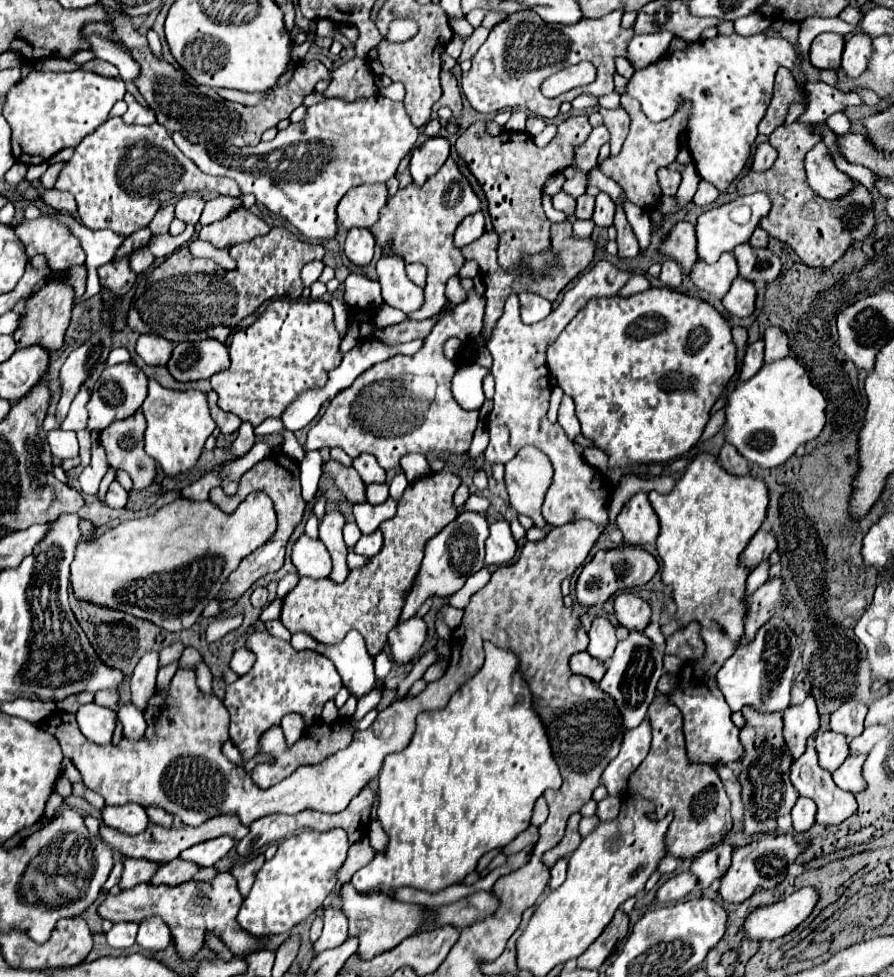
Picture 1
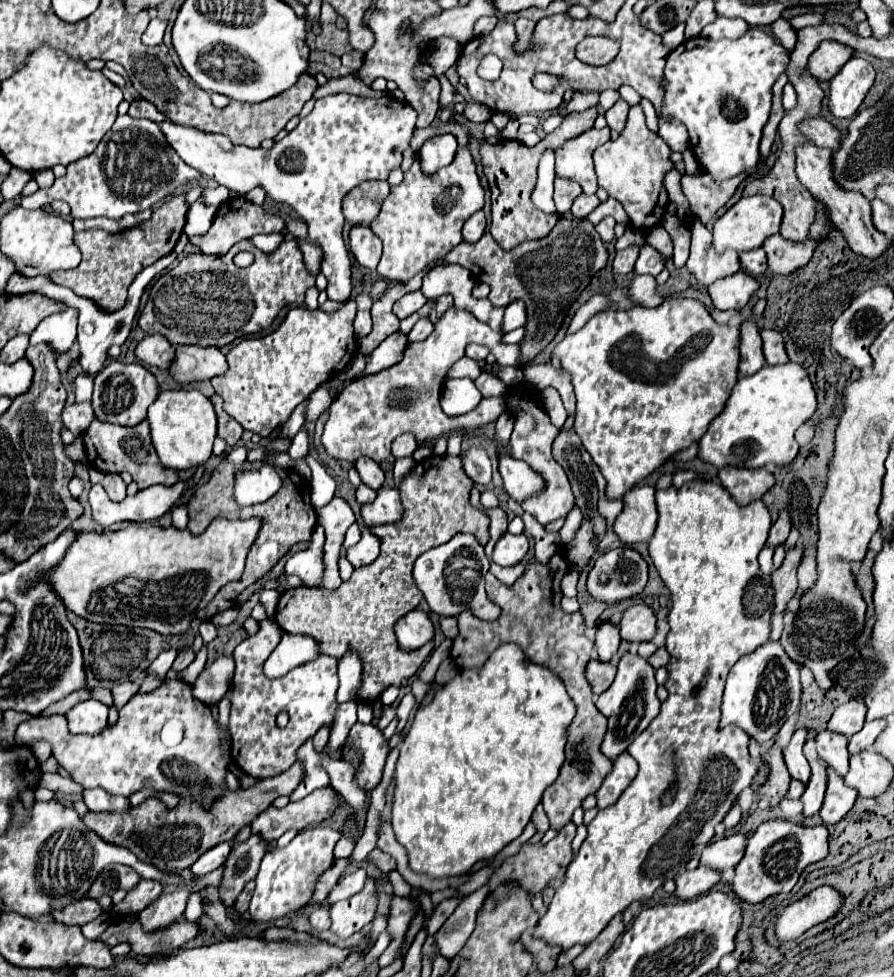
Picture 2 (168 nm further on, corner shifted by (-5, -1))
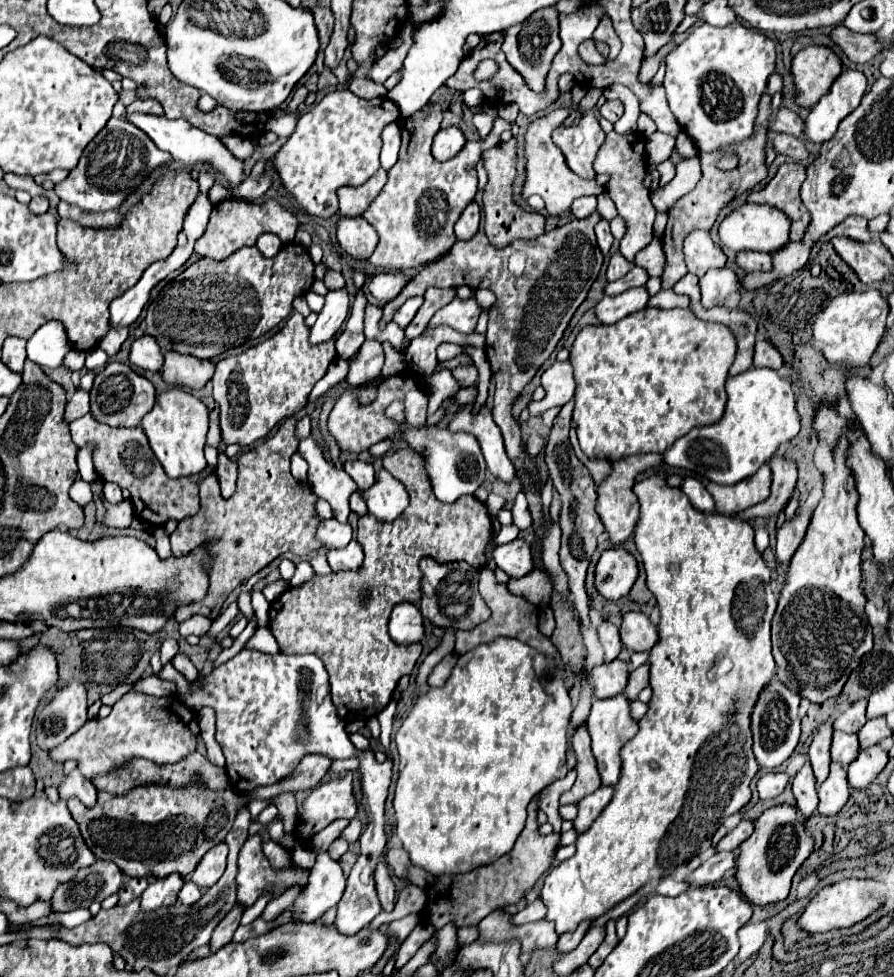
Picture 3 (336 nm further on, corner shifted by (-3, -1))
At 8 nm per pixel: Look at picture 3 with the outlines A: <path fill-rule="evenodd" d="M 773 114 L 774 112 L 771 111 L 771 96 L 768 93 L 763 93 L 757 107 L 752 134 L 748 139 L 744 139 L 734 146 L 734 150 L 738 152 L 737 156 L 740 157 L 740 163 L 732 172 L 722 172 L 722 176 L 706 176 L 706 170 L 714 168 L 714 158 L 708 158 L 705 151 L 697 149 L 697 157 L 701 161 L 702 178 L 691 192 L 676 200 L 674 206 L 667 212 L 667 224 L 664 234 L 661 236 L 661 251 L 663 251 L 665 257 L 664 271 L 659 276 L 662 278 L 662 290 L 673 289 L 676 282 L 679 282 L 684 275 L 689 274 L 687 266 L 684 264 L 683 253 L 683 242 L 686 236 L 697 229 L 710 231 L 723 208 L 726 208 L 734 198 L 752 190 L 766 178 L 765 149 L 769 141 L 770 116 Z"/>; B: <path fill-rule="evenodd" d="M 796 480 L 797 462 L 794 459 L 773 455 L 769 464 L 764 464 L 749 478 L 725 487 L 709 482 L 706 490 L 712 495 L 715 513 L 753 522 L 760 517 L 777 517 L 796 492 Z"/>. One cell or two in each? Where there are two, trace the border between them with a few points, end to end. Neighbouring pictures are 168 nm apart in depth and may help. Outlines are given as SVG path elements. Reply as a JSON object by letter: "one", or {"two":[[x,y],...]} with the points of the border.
{"A":"one","B":{"two":[[769,464],[771,475],[769,495],[763,501],[738,511],[733,515]]}}

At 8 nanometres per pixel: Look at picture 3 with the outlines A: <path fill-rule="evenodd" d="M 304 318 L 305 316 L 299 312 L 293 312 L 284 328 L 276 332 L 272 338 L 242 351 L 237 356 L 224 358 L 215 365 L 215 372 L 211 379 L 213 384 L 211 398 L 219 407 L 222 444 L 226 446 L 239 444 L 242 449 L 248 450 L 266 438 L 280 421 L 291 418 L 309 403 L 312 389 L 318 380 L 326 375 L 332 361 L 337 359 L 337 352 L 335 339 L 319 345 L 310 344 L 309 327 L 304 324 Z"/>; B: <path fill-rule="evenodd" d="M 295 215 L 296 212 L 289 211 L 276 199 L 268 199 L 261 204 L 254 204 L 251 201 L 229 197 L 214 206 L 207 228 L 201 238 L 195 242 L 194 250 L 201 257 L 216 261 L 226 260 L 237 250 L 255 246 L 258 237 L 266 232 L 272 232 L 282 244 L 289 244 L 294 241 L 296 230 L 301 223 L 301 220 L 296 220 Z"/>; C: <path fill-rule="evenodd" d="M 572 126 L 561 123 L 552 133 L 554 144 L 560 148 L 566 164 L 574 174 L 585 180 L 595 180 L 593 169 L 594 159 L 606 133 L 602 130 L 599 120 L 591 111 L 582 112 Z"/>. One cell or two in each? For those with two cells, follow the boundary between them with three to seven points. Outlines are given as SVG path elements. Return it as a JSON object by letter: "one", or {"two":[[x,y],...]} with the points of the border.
{"A":"one","B":"one","C":"one"}

